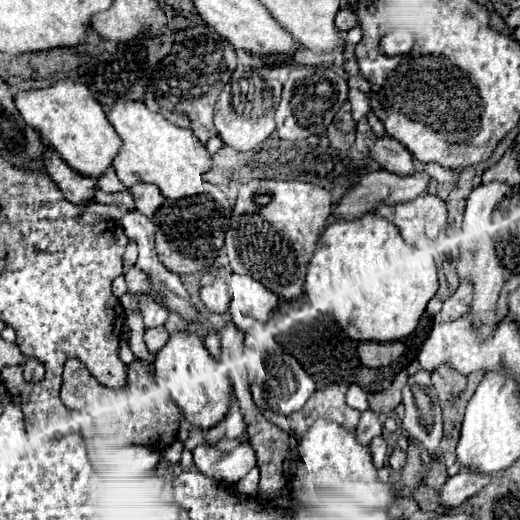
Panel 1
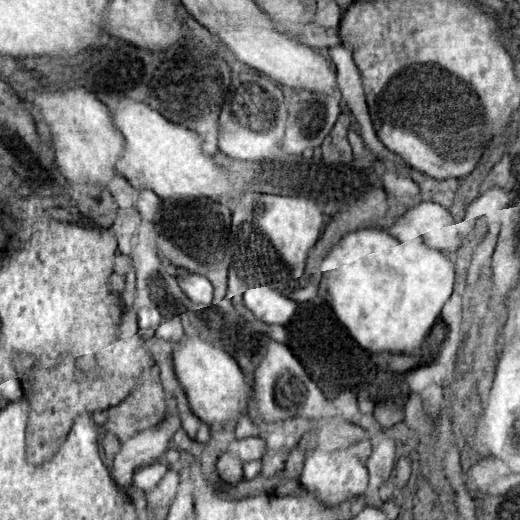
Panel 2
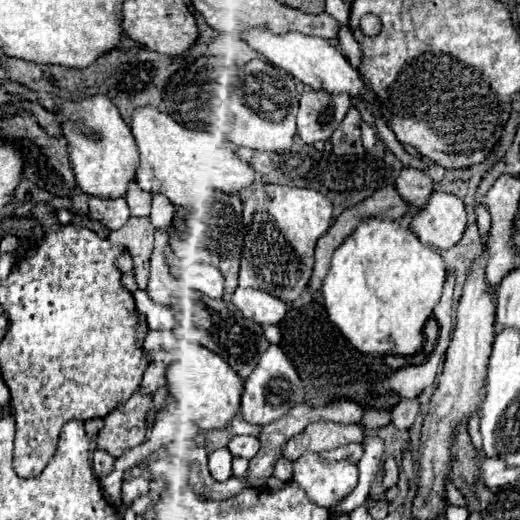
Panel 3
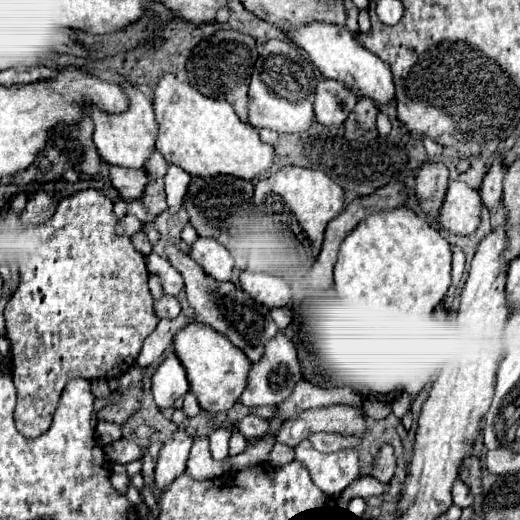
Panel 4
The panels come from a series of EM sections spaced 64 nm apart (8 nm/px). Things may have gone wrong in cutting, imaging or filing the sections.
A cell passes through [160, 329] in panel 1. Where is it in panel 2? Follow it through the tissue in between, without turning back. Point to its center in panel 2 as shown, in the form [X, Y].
[172, 331]

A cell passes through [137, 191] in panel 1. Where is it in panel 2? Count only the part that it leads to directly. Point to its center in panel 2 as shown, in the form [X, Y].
[148, 203]

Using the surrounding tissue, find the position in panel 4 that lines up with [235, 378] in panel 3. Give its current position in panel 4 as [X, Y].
[238, 357]

